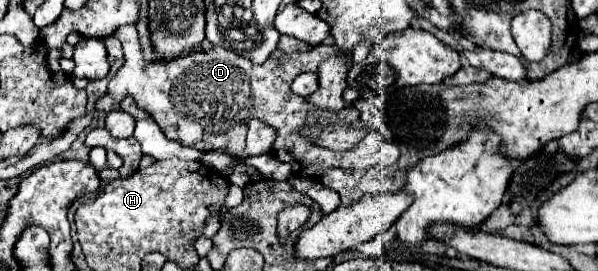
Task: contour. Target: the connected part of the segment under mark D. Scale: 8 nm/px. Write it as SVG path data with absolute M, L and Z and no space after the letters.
M133 25L117 29L115 37L123 43L125 63L109 81L107 93L95 103L95 109L103 113L119 111L121 101L131 95L139 109L145 109L155 117L155 121L169 139L179 141L185 147L195 147L203 151L223 147L229 153L241 155L245 151L247 125L251 119L259 119L273 127L277 133L275 157L279 161L291 163L293 173L303 171L303 177L315 179L323 177L327 169L335 167L369 169L375 165L375 153L399 151L393 143L383 141L381 135L375 131L367 133L367 137L359 145L355 145L351 153L331 153L329 149L319 149L317 145L311 145L303 141L303 137L299 137L297 129L299 125L303 125L303 121L319 122L327 126L343 123L343 117L345 121L359 119L359 111L355 111L351 105L345 107L345 115L343 109L342 112L334 113L309 105L307 97L295 95L291 91L293 79L299 73L317 71L317 65L333 53L333 45L319 43L307 51L297 53L283 53L277 49L261 65L255 65L247 57L227 51L223 47L213 47L205 53L187 53L185 57L167 63L147 63L141 57L141 43Z

